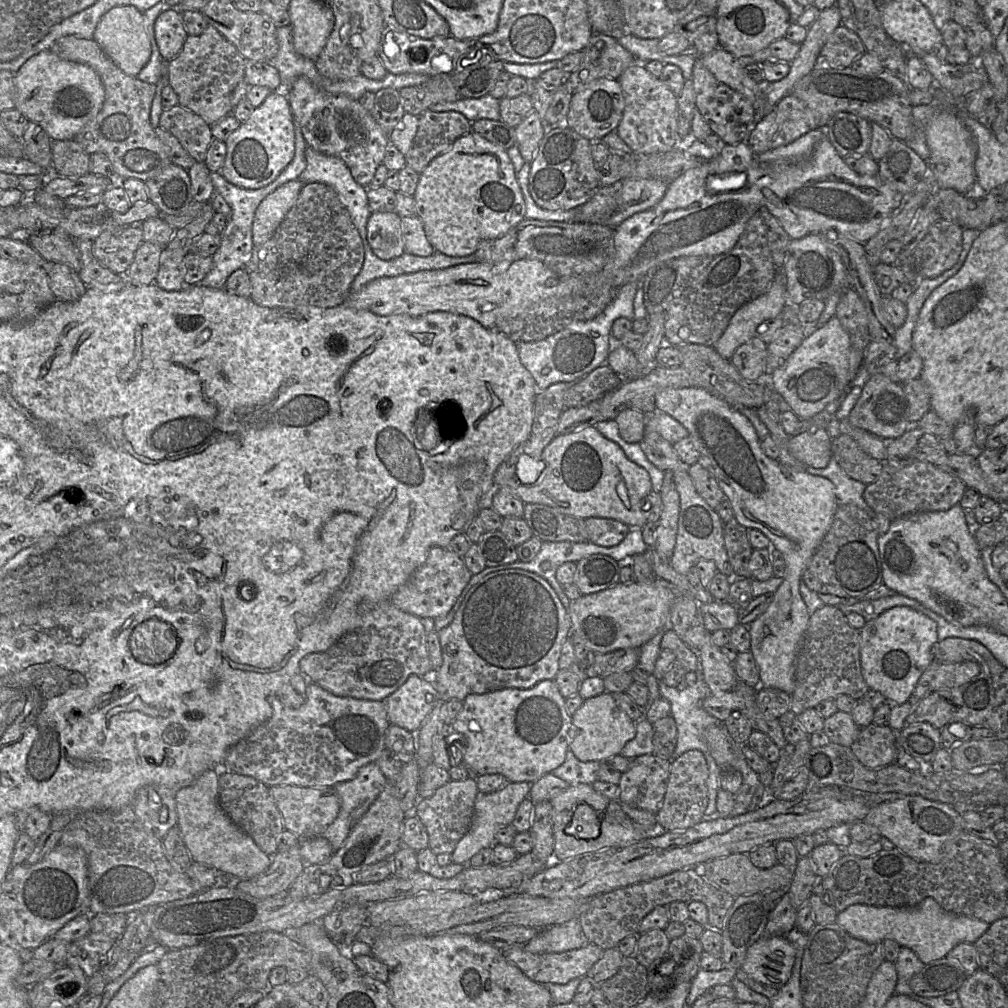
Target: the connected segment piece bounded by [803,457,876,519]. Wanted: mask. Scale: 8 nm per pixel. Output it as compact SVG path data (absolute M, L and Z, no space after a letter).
M833 457L825 468L805 466L803 472L830 480L835 486L839 505L855 505L864 510L872 519L876 515L876 512L866 503L863 497L867 485L850 478Z

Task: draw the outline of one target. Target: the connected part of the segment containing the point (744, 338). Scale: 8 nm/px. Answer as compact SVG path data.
M777 271L766 293L736 310L713 348L724 359L730 360L738 347L755 337L758 325L779 317L784 306L785 275Z

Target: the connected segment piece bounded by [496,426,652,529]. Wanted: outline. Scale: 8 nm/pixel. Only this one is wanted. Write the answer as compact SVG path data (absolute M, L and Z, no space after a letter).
M588 426L569 434L556 435L544 448L542 460L545 463L545 468L533 484L514 481L513 476L503 486L497 486L496 488L505 490L520 499L524 504L544 504L576 518L614 519L623 522L630 529L641 529L647 523L649 511L643 511L641 507L652 491L652 483L648 472L629 460L623 449L617 443L604 437L596 429L596 426Z

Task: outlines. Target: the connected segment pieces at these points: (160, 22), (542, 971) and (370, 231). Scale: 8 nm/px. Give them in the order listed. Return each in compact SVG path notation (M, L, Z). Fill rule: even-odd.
M172 8L162 11L154 23L154 36L161 56L167 61L175 58L188 36L182 13Z
M588 944L566 952L534 954L527 952L524 945L515 945L504 950L503 955L534 982L563 985L586 976L603 952L601 948Z
M372 212L367 222L367 240L373 253L391 260L404 252L401 217L395 212Z

